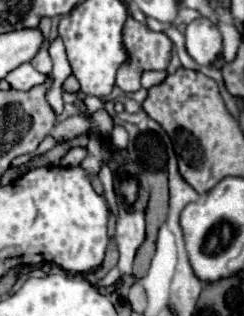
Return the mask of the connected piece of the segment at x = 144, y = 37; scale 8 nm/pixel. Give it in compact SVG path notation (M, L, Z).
M132 16L122 30L126 62L116 74L116 86L124 92L140 90L140 78L146 70L166 70L170 64L172 42L164 32L152 32Z

